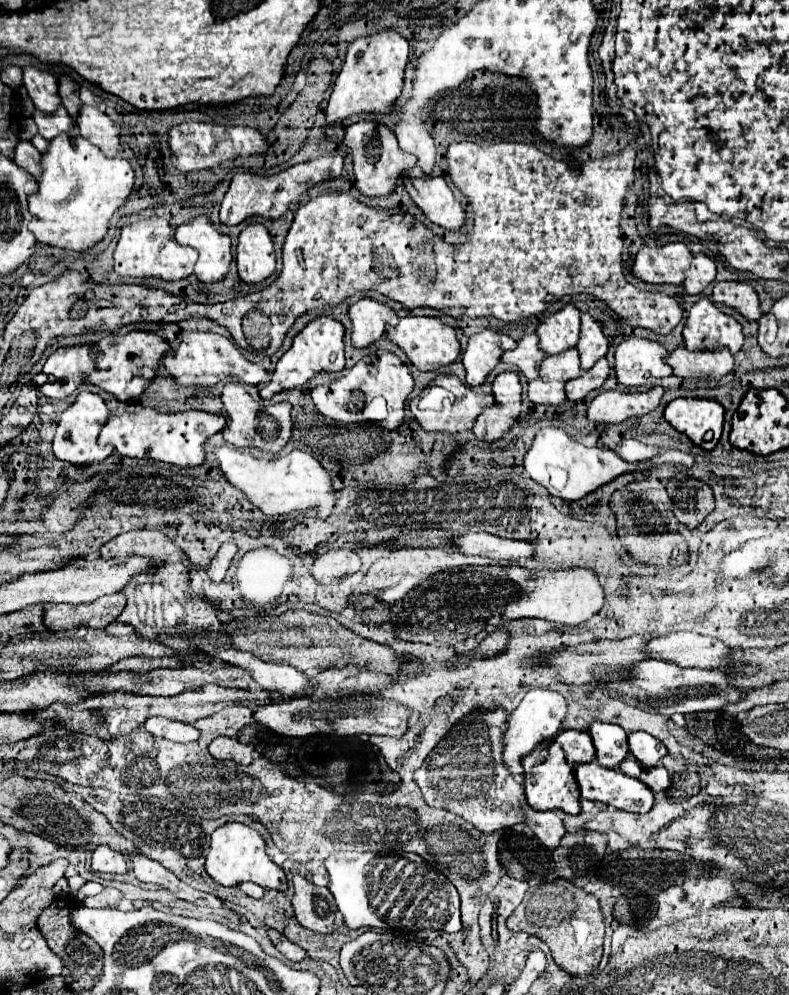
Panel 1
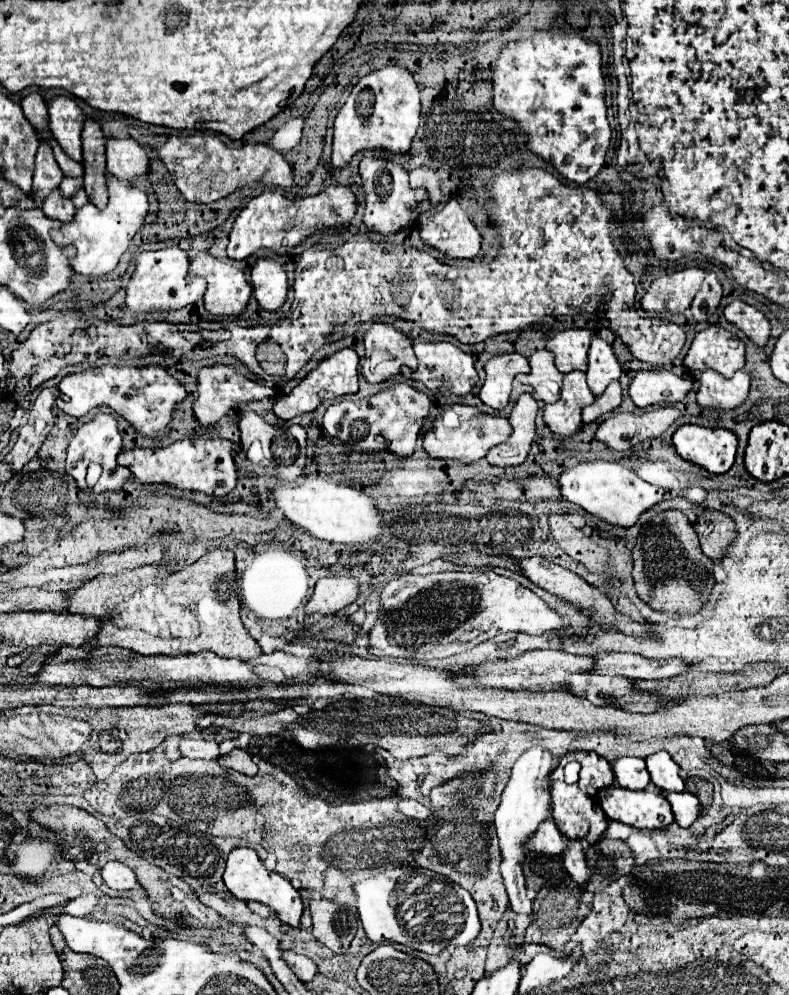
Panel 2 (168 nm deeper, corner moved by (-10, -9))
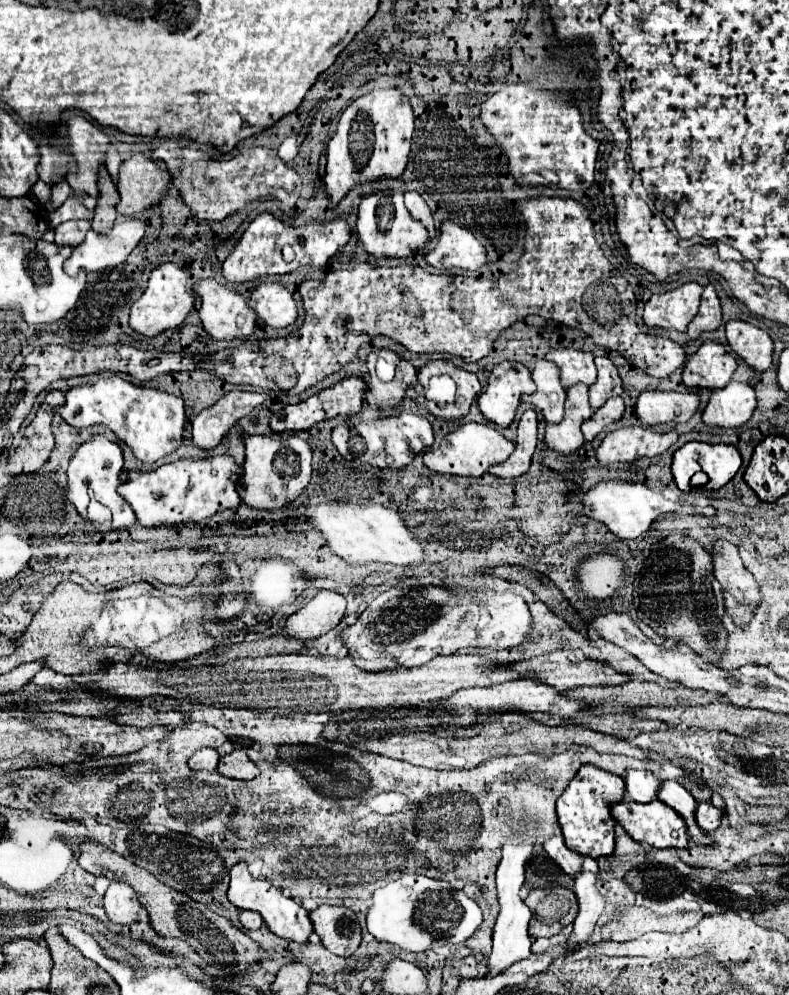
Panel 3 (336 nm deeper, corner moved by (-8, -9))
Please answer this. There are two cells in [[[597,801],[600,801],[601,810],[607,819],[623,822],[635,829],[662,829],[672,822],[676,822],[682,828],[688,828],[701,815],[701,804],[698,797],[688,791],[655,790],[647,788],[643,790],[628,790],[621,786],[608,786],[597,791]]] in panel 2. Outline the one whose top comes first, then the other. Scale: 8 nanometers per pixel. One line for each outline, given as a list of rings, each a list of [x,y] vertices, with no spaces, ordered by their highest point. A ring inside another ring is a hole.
[[[608,786],[597,791],[597,801],[607,819],[623,822],[635,829],[662,829],[674,821],[668,800],[655,788],[628,790]]]
[[[659,789],[658,793],[668,800],[672,807],[672,813],[674,813],[674,821],[678,826],[688,828],[701,815],[700,801],[691,792]]]

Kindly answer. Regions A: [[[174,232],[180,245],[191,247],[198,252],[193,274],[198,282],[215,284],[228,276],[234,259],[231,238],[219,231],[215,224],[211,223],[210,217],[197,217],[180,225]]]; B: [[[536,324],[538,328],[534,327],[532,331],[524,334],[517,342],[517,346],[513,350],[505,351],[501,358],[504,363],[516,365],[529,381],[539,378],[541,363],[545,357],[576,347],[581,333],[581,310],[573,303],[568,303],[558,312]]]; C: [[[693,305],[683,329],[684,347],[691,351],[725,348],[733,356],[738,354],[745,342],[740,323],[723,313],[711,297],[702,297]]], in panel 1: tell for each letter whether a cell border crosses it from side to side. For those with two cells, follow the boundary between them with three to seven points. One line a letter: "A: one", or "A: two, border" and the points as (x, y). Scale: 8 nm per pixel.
A: one
B: two, border (533, 329), (538, 338), (539, 348), (546, 356)
C: one

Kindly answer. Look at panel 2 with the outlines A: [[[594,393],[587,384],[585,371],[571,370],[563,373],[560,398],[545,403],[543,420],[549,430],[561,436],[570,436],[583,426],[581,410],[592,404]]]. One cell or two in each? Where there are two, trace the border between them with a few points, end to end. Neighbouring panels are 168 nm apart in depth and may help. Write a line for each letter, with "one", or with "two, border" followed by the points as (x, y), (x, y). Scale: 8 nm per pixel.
A: one

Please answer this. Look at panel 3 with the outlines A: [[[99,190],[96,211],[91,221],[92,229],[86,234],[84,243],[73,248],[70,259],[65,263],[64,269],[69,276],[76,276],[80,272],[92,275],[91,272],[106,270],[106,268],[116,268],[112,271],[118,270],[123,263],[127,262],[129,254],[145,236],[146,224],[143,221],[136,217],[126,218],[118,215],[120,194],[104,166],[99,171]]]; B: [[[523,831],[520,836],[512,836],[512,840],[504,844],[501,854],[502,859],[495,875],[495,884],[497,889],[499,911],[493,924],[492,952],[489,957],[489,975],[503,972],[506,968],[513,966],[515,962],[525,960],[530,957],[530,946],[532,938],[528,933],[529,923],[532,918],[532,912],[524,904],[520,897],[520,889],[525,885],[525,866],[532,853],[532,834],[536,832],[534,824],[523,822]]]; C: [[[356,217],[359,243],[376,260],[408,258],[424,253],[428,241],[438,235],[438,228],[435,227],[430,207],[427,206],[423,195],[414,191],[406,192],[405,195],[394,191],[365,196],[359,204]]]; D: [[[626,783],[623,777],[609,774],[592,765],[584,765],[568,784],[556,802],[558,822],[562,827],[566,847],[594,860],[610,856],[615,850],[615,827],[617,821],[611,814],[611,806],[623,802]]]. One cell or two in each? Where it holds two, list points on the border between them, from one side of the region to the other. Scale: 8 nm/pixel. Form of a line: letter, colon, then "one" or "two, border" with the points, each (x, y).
A: two, border (120, 216), (113, 223), (111, 230), (105, 234), (92, 229)
B: one
C: two, border (404, 195), (404, 204), (407, 211), (423, 226), (429, 239)
D: one

